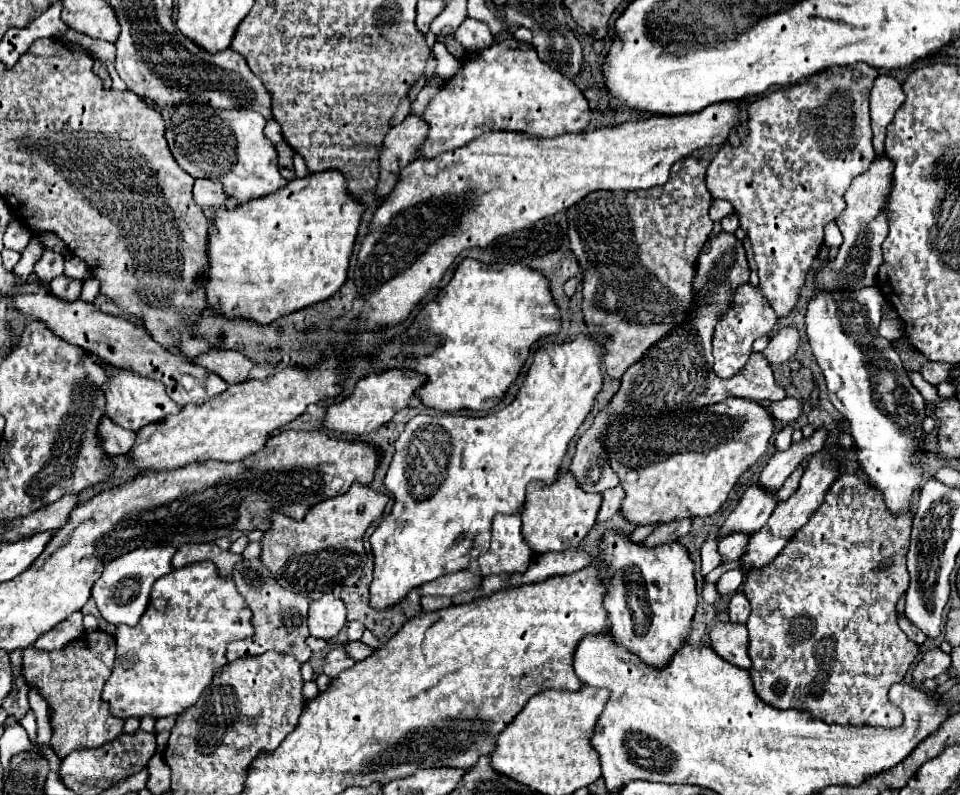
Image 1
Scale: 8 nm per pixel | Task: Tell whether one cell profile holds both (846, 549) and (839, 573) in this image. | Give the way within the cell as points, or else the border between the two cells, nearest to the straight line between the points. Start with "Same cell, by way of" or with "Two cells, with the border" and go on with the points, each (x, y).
Same cell, by way of (843, 561)

